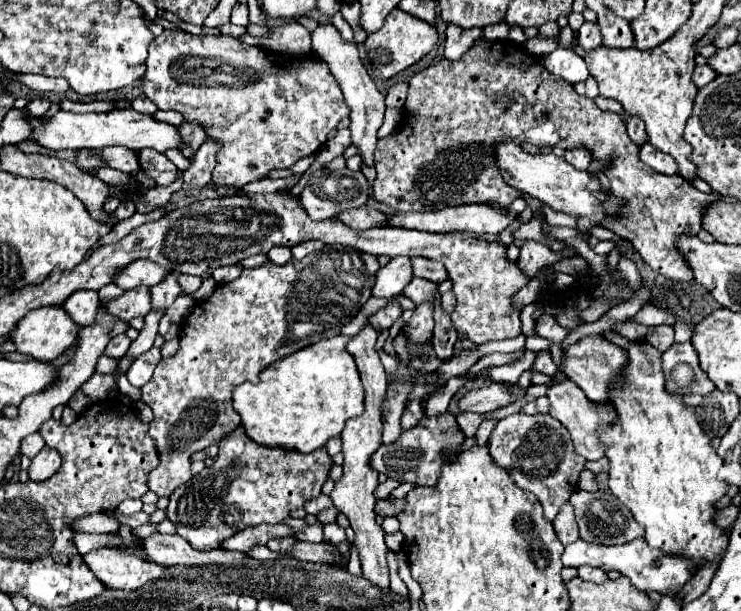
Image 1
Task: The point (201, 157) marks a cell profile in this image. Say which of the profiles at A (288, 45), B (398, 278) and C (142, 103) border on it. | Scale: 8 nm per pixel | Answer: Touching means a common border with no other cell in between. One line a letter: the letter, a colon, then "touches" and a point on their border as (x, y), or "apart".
A: apart
B: apart
C: apart

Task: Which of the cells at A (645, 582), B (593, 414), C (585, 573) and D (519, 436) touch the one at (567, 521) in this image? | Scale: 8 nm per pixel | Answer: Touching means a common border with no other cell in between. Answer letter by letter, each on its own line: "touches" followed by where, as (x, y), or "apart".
A: touches (572, 542)
B: apart
C: apart
D: touches (559, 510)

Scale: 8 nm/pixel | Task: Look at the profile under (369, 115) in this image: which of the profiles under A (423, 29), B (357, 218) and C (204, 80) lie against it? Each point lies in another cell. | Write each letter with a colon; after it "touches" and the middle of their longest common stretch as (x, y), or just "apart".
A: touches (371, 75)
B: apart
C: touches (336, 81)

